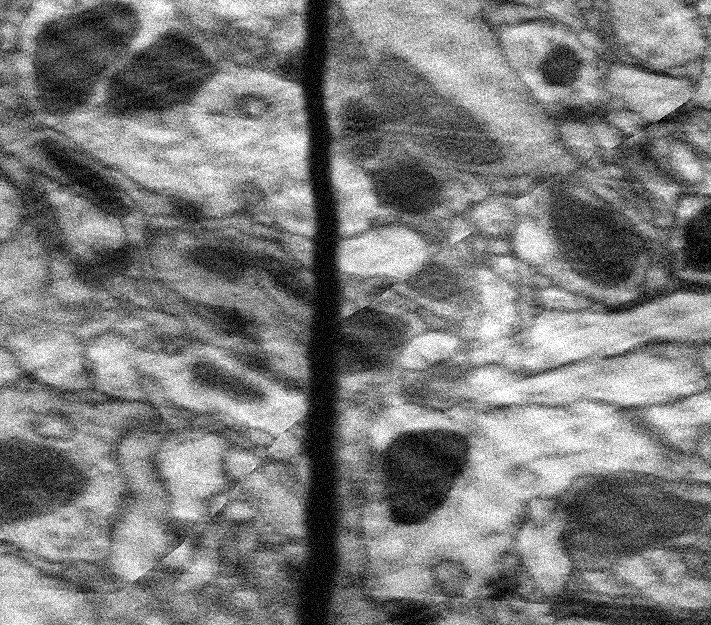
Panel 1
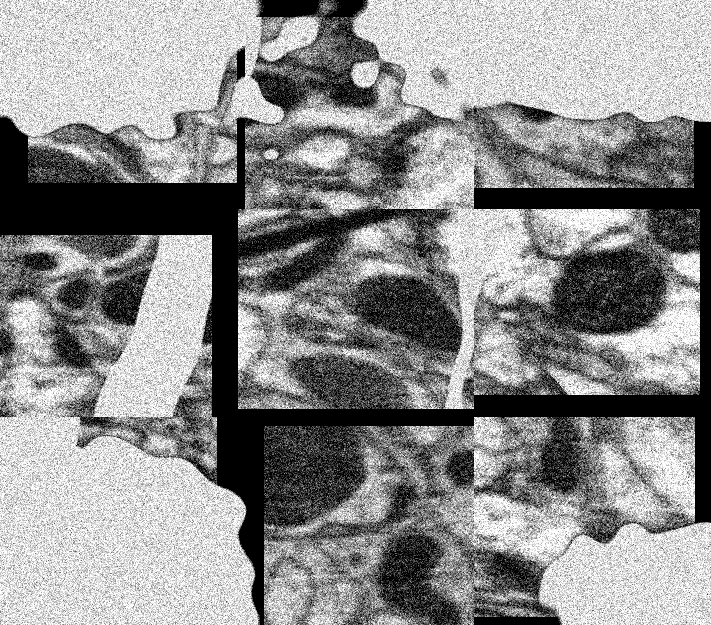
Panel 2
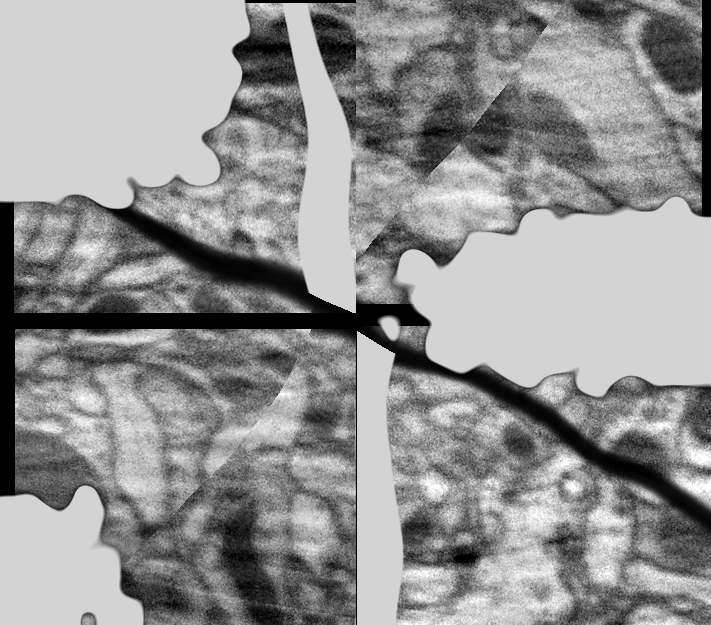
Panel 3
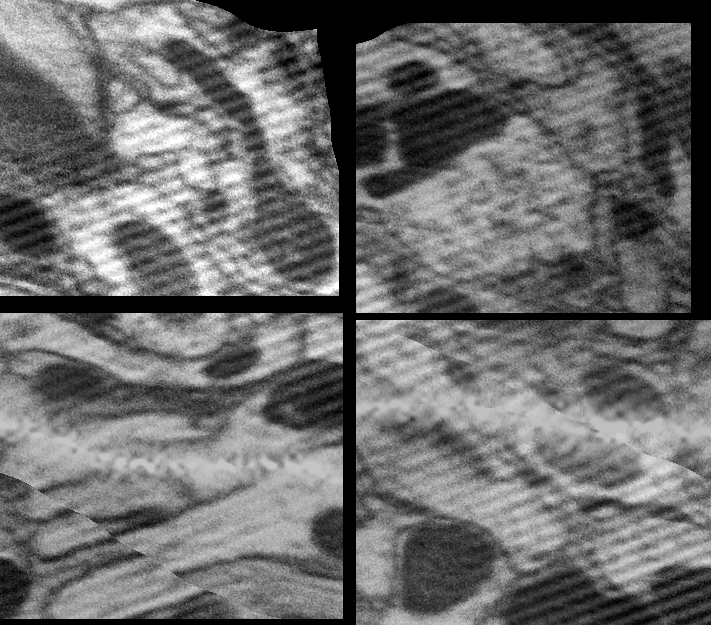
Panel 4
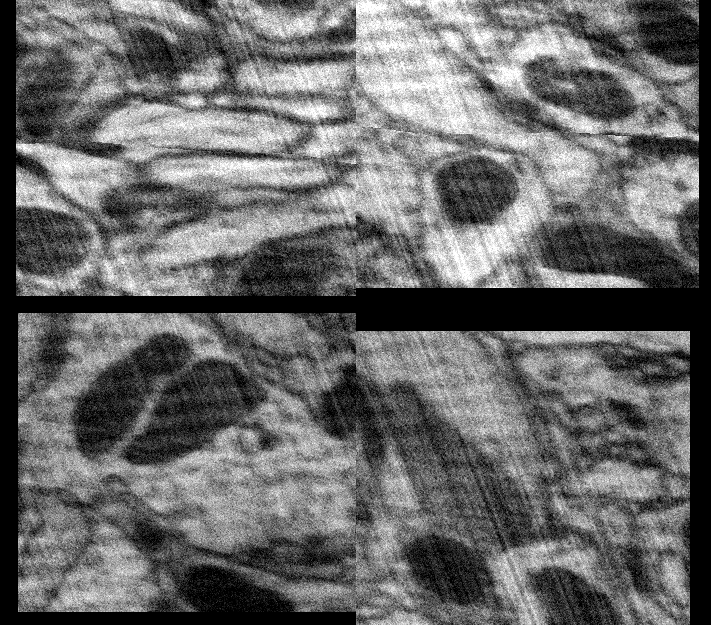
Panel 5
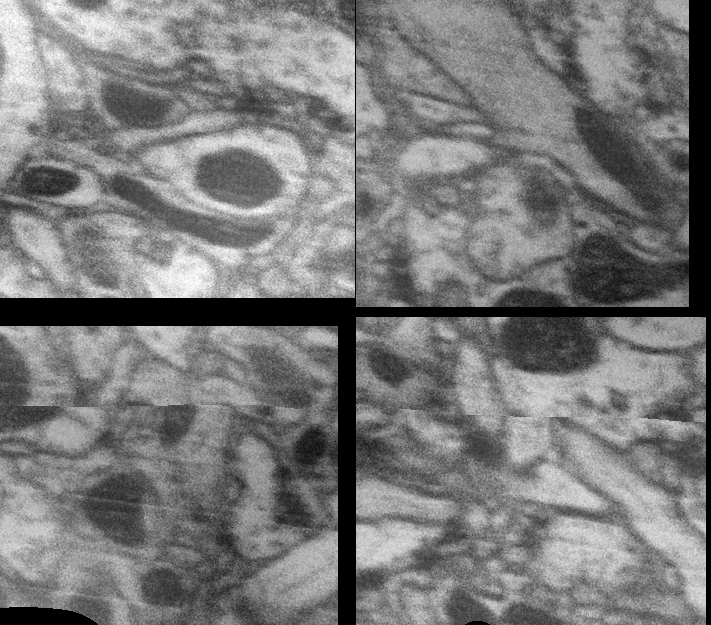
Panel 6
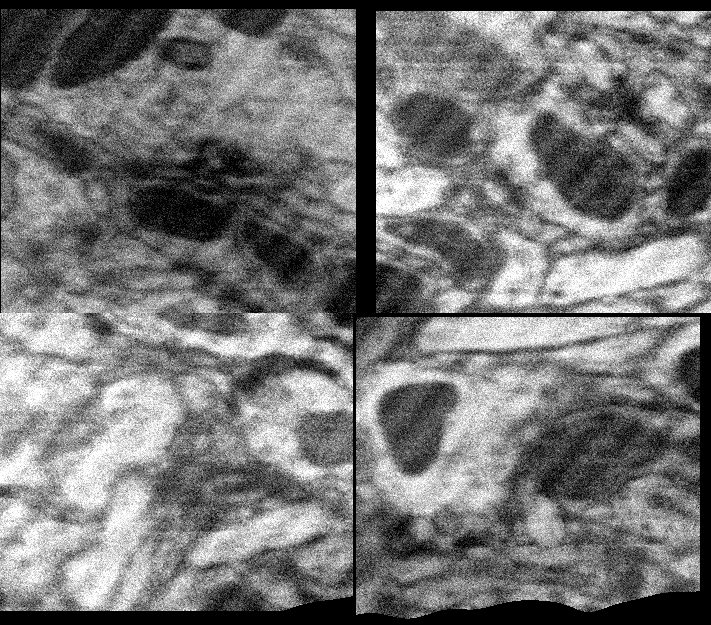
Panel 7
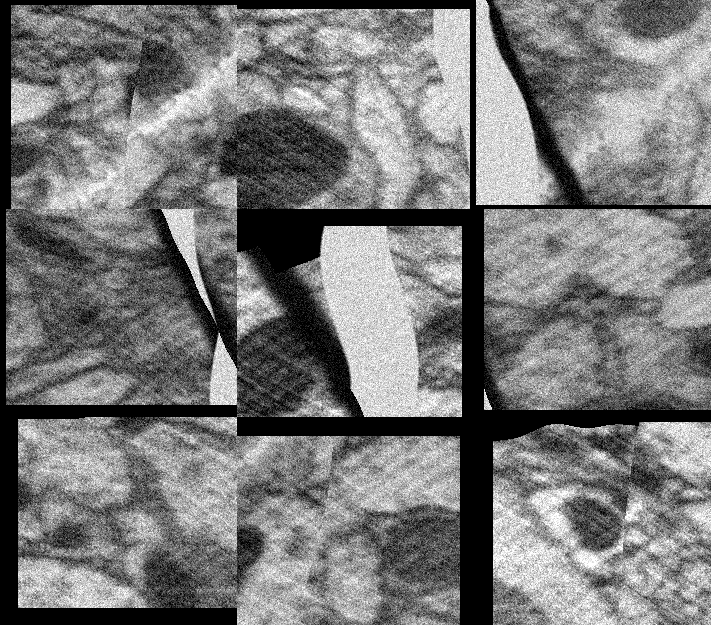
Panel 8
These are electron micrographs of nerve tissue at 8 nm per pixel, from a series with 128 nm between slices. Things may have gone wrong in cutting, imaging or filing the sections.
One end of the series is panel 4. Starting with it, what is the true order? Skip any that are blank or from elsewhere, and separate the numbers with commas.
4, 5, 7, 1, 8, 3, 6, 2

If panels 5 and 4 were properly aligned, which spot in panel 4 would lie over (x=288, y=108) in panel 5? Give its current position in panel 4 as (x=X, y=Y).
(x=185, y=433)

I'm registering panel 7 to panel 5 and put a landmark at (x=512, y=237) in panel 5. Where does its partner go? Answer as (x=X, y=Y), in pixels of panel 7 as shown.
(x=128, y=471)

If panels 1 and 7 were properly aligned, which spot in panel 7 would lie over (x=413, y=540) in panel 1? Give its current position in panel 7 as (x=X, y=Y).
(x=415, y=491)

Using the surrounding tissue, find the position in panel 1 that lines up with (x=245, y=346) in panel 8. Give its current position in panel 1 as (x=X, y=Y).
(x=47, y=33)

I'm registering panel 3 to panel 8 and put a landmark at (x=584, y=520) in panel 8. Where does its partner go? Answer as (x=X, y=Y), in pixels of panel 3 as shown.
(x=671, y=64)

